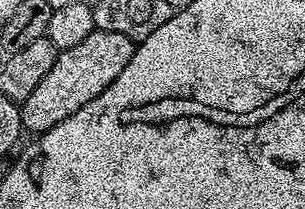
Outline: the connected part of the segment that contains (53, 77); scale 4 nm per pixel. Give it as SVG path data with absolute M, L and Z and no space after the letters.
M94 28L88 39L76 43L76 47L61 50L56 63L52 63L52 71L48 71L48 75L40 79L36 91L32 91L32 95L21 102L23 130L30 135L46 133L56 127L56 123L64 123L68 115L80 111L84 103L92 103L92 99L96 99L96 95L100 95L100 91L108 88L116 75L128 67L128 59L132 59L135 44L128 35Z

